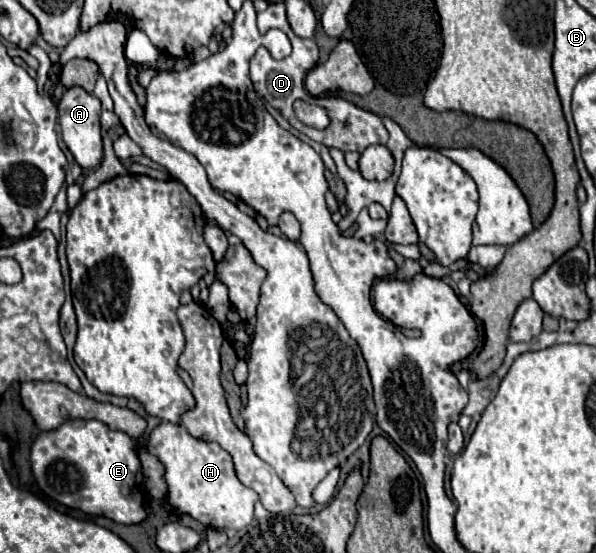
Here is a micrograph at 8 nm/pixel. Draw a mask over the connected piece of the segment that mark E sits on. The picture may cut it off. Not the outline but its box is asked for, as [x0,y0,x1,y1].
[32,419,146,525]

